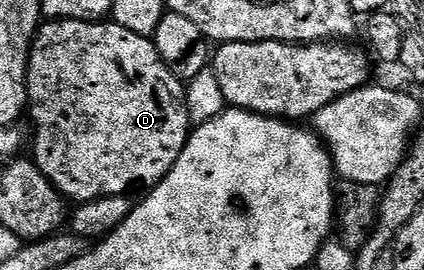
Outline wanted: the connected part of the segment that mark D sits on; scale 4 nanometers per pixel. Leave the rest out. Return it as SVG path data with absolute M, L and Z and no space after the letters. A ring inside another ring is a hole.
M50 20L39 27L34 43L30 45L30 60L26 64L26 98L28 116L34 119L38 133L34 136L34 153L32 159L40 171L54 183L54 189L61 192L70 202L85 202L104 199L106 196L125 197L137 184L153 186L172 170L172 166L180 158L186 145L186 139L192 131L192 121L186 90L183 81L176 79L168 70L168 66L160 58L153 39L149 36L132 34L132 30L124 30L124 26L113 22L91 22L88 20Z

